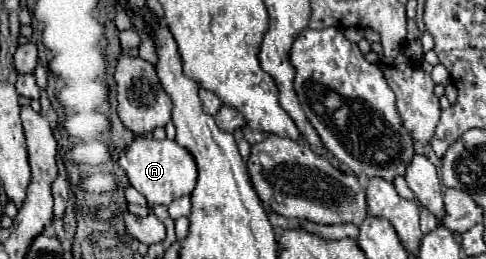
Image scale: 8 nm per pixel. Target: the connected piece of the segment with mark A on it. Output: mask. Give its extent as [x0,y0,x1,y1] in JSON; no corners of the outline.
[120,136,196,206]

